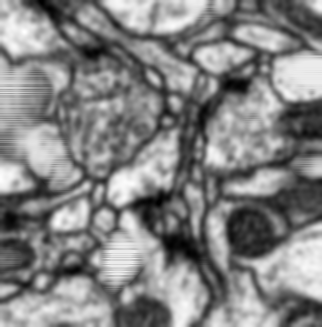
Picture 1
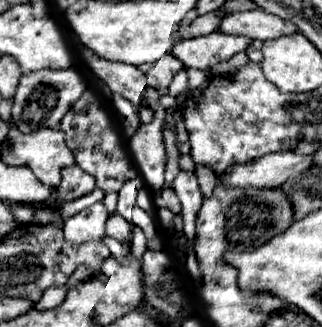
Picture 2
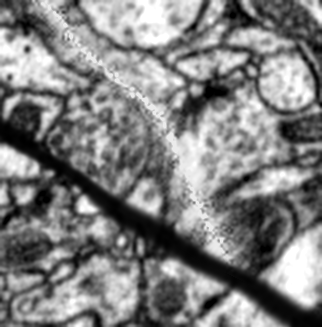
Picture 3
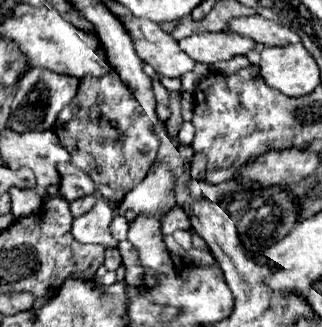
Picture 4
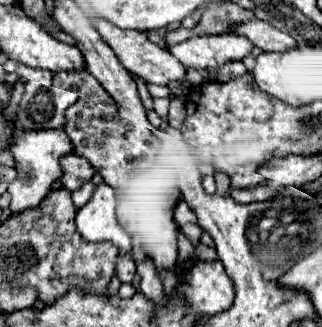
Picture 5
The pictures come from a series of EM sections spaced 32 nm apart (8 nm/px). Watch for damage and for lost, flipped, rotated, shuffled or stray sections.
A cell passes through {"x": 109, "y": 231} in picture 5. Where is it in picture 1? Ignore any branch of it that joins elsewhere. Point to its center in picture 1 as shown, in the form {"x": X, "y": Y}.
{"x": 72, "y": 217}

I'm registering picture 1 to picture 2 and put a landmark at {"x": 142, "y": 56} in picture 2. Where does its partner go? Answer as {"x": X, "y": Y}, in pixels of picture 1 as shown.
{"x": 172, "y": 28}

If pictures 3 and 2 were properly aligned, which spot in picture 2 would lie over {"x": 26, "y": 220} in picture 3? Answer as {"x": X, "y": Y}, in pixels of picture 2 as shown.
{"x": 20, "y": 238}

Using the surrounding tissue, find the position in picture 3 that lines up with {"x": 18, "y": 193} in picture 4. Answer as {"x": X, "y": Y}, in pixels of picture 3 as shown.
{"x": 18, "y": 181}

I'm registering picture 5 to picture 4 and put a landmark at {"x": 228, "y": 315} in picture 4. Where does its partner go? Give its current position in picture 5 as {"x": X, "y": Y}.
{"x": 228, "y": 310}

